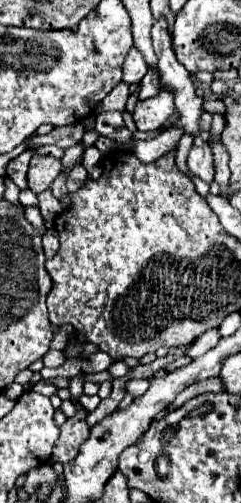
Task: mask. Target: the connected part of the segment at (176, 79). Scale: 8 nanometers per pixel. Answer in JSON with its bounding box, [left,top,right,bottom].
[152,19,204,135]

